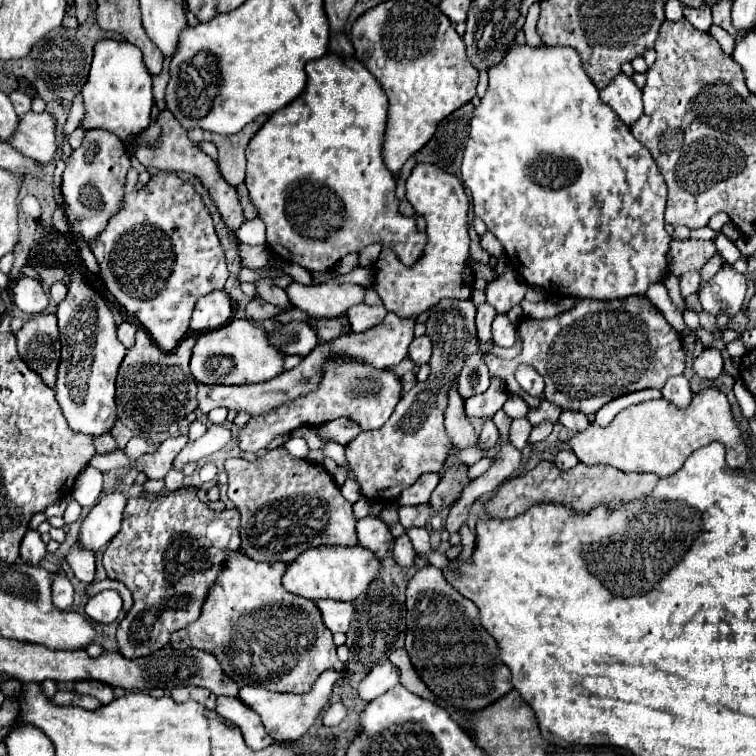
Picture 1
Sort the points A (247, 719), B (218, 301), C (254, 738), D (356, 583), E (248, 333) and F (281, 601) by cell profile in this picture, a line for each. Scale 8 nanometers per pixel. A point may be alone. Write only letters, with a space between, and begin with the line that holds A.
A C
B
D
E
F

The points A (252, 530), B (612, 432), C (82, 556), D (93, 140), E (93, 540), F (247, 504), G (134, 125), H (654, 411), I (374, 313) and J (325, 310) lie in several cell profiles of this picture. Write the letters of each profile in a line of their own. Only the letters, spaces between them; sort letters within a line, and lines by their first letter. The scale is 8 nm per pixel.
A F
B H
C
D
E
G
I
J

